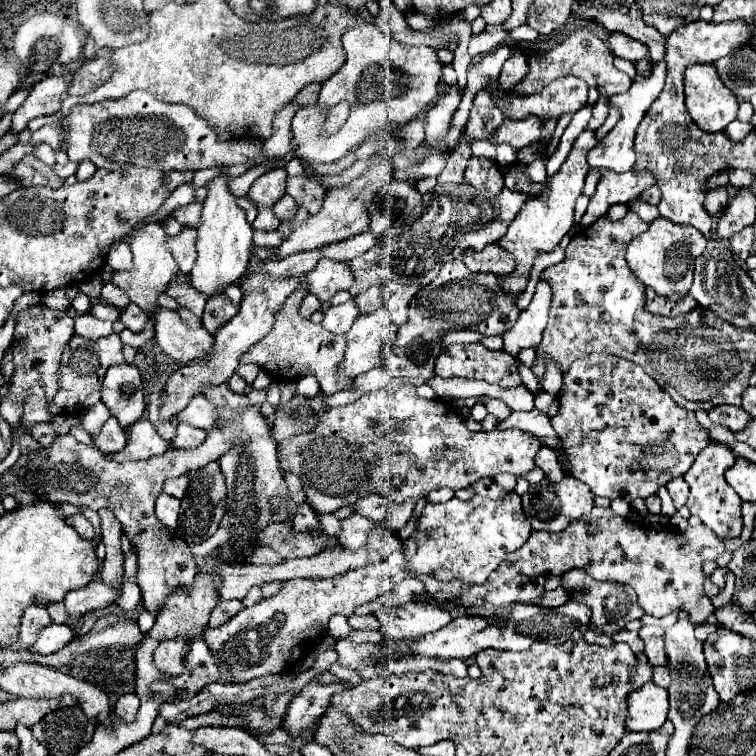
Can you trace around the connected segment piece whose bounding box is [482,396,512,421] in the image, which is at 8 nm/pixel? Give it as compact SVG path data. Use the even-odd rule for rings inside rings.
M483 396L482 403L485 405L488 413L497 417L500 421L508 418L512 410L500 399Z

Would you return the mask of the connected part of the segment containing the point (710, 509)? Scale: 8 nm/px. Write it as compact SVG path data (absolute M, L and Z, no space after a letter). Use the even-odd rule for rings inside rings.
M710 444L702 452L698 452L692 468L684 474L684 480L690 486L690 496L688 496L686 508L690 510L690 514L700 516L700 520L706 526L710 526L720 538L738 538L744 530L742 500L734 492L734 488L730 488L730 484L726 484L726 478L724 478L724 470L730 464L734 464L734 454L730 452L730 448L722 446L722 444Z

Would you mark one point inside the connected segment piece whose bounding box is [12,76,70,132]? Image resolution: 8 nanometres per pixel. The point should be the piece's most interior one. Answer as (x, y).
(44, 99)

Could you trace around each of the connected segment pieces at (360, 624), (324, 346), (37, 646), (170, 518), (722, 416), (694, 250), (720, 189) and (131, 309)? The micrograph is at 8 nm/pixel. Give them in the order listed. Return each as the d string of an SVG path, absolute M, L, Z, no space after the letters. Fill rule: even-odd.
M352 614L348 618L348 624L354 628L354 630L378 630L380 624L378 624L378 618L368 614L368 616L356 616Z
M298 288L292 296L286 298L280 312L274 316L272 330L258 342L254 348L250 348L242 356L242 364L258 364L262 370L268 372L268 376L276 382L294 382L304 376L316 376L322 392L326 396L336 394L340 390L352 390L354 380L346 380L338 374L340 364L344 360L346 352L346 336L336 336L322 328L322 324L314 324L308 318L300 316L300 304L306 296L306 288Z
M48 624L48 628L42 628L36 642L28 648L34 654L52 654L64 648L72 640L74 632L66 624Z
M162 492L158 496L158 500L156 500L156 516L158 516L158 520L168 528L176 528L178 512L180 512L180 500Z
M714 406L710 412L708 412L710 420L716 422L716 424L724 424L728 426L732 432L738 432L746 426L746 422L750 420L750 416L742 410L742 408L736 408L736 406Z
M656 218L650 228L628 244L626 260L632 272L658 294L684 294L690 290L694 260L706 250L706 238L688 224L674 224L666 218Z
M716 186L716 188L712 188L712 190L708 192L708 196L706 196L706 210L714 216L714 214L718 214L720 210L724 210L728 202L730 202L730 196L728 196L726 186Z
M130 302L128 308L120 314L120 320L122 320L122 324L128 330L132 330L132 332L144 332L150 318L148 318L148 314L142 308L138 308L134 302Z

